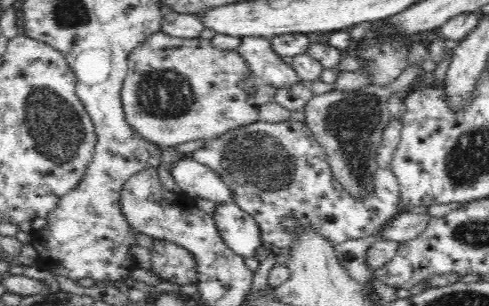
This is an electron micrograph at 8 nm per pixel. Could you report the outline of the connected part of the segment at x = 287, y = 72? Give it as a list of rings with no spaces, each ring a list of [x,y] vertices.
[[[261,36],[245,37],[236,50],[250,66],[259,86],[273,86],[275,89],[298,84],[305,86],[306,82],[298,77],[295,69],[273,52],[271,41]]]

